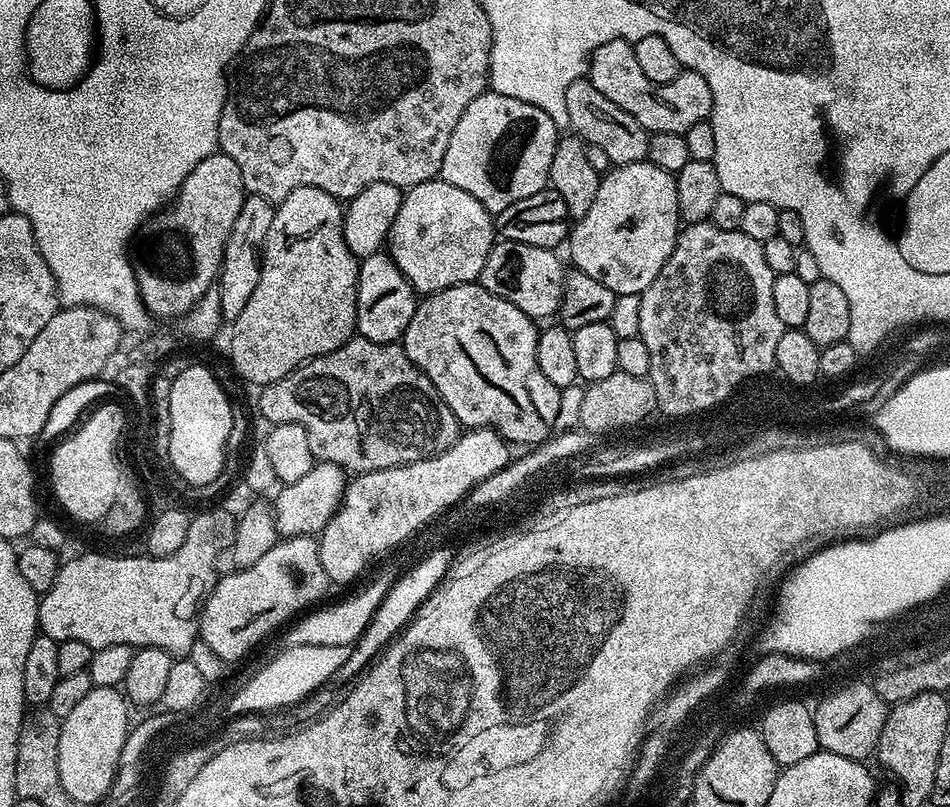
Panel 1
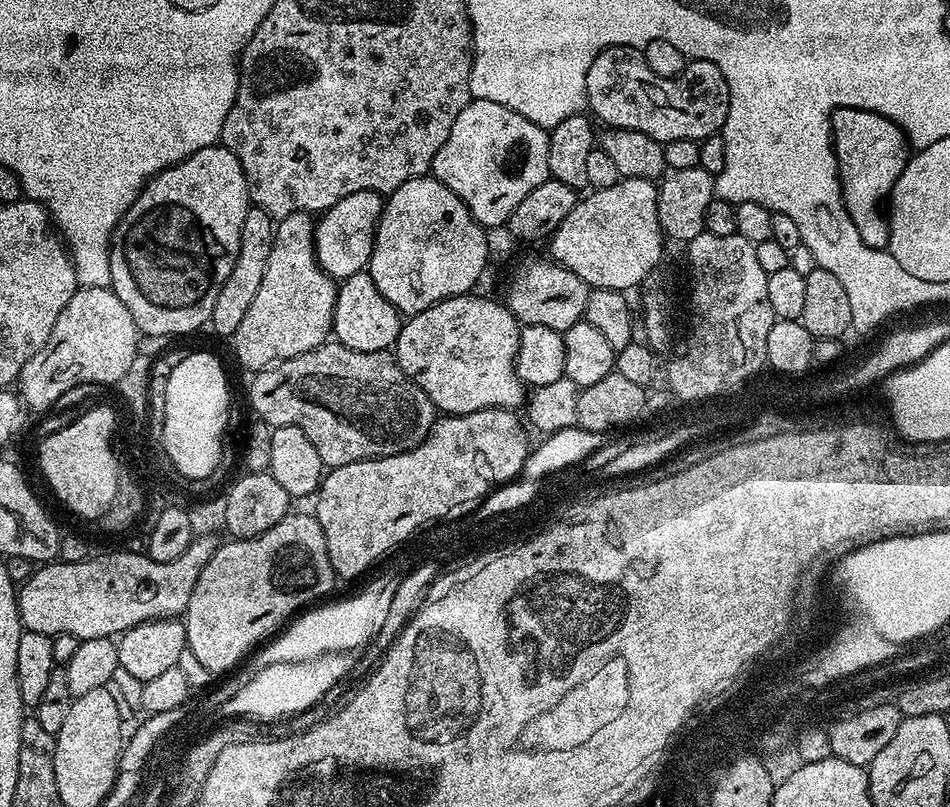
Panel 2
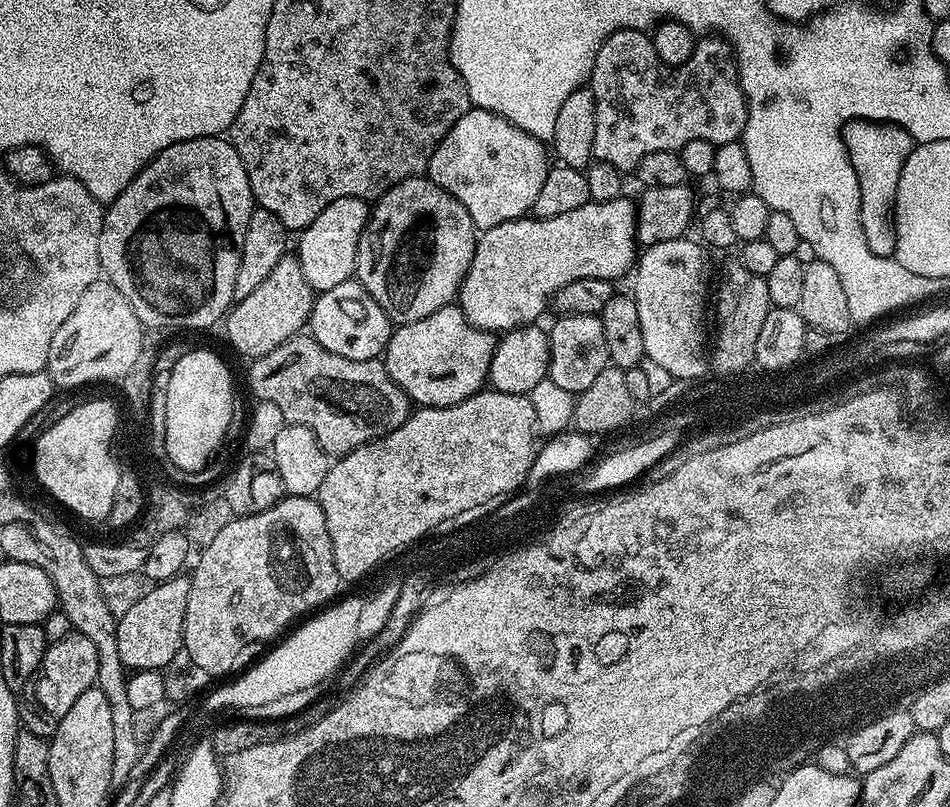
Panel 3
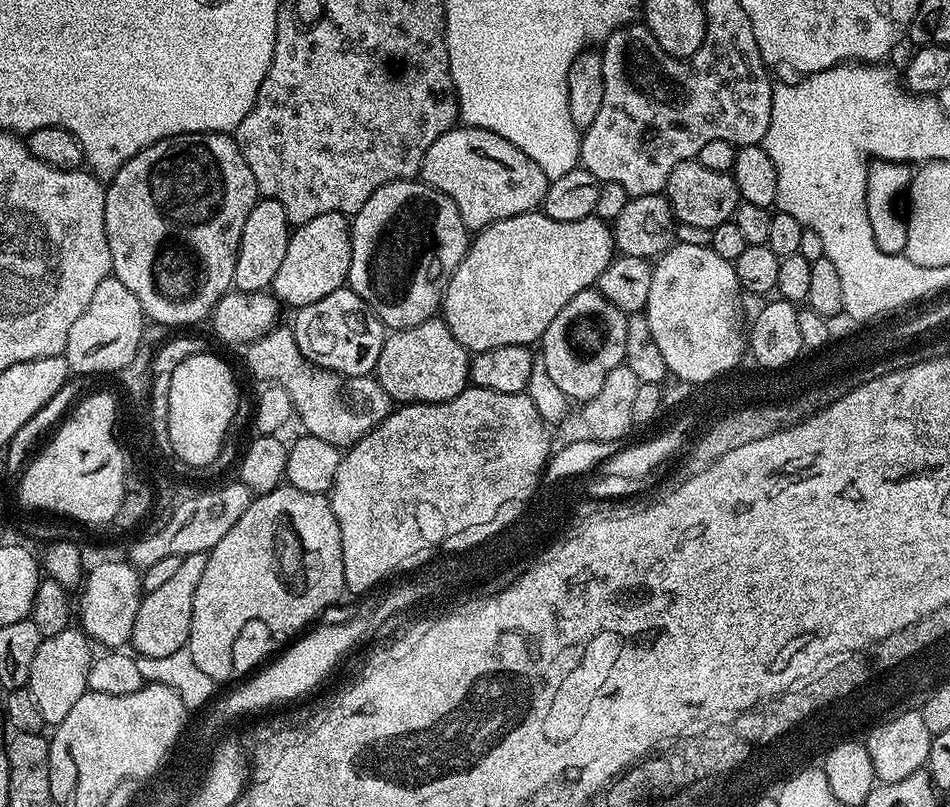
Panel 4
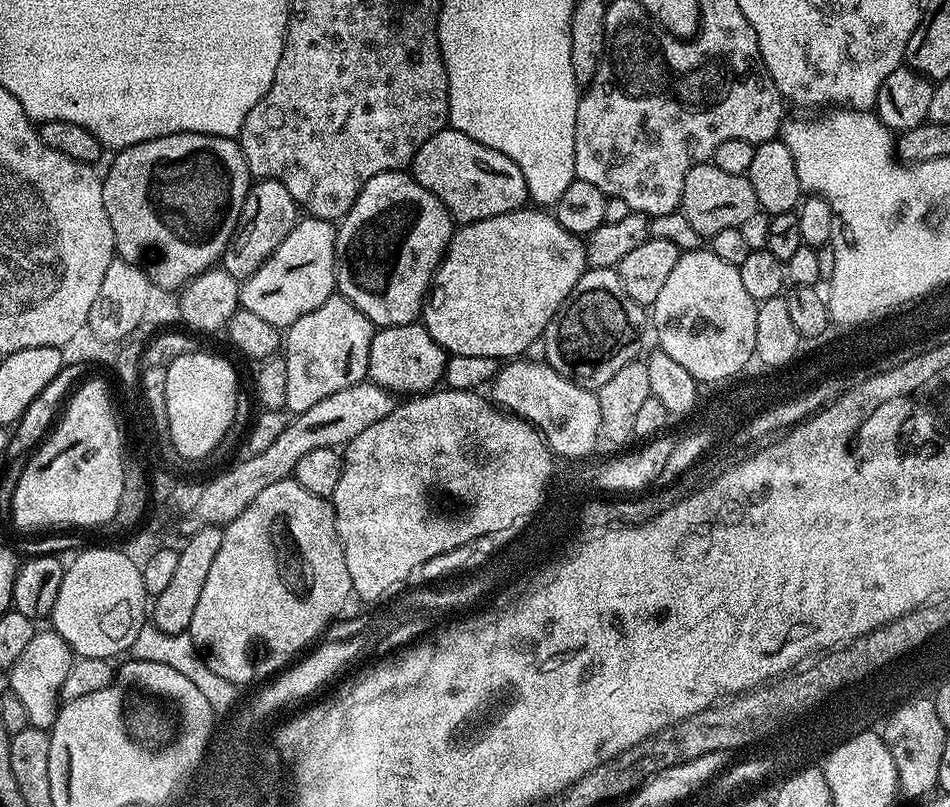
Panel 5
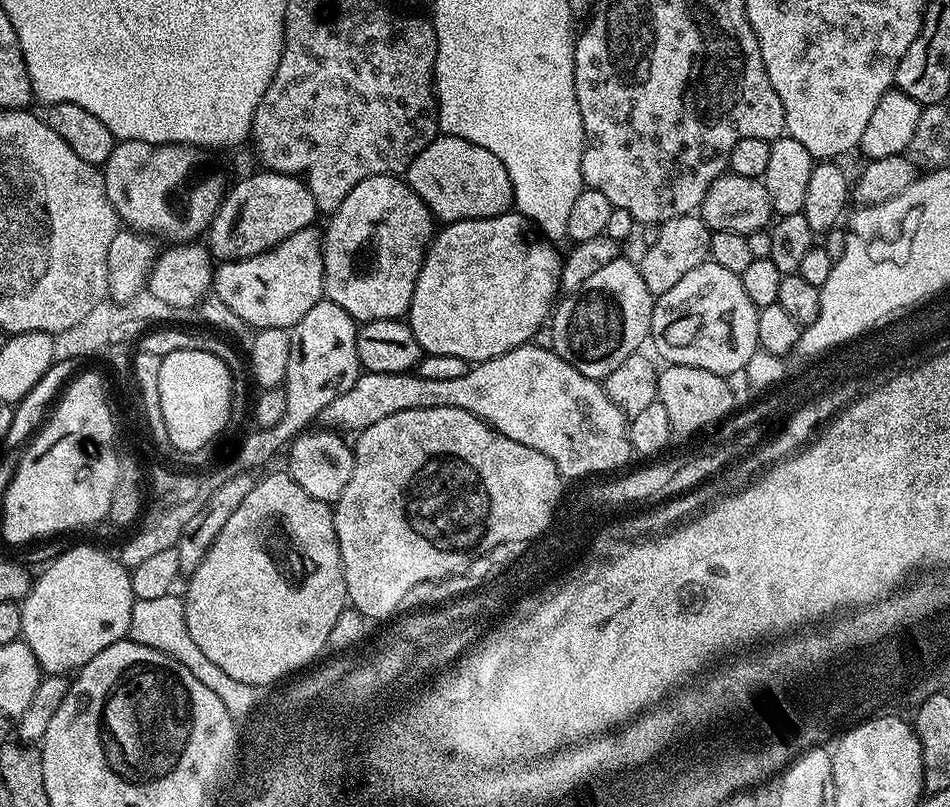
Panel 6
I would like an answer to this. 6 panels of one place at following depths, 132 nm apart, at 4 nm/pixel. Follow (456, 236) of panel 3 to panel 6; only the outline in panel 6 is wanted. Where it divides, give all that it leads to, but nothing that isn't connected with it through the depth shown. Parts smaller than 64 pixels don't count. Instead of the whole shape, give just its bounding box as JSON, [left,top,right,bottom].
[322,175,434,322]

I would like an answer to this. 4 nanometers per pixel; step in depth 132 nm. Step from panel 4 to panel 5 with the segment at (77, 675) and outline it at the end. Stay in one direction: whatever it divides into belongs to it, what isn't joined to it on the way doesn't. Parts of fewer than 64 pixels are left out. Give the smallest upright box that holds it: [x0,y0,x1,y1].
[7,630,74,729]

